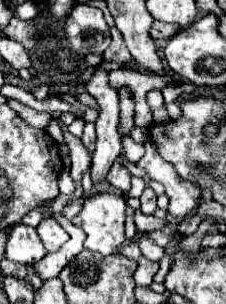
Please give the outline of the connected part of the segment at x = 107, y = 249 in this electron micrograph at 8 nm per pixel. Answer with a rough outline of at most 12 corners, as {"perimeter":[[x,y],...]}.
{"perimeter":[[88,198],[74,218],[88,250],[110,256],[126,240],[126,200]]}

